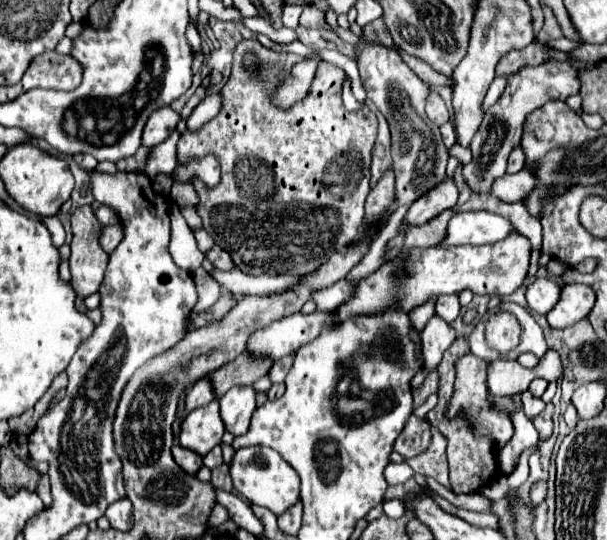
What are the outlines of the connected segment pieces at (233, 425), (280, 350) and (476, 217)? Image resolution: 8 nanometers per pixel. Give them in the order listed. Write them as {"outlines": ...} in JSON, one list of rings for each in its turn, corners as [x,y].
{"outlines":[[[[233,387],[219,399],[221,419],[225,429],[235,437],[249,431],[249,421],[255,411],[255,391],[253,387]]],[[[319,311],[309,315],[295,313],[255,331],[247,341],[247,349],[253,355],[269,355],[273,361],[285,355],[293,355],[301,345],[319,335],[323,323],[333,323],[333,317]]],[[[465,211],[451,217],[447,235],[439,243],[439,247],[451,247],[451,245],[487,245],[497,243],[505,239],[513,231],[513,225],[509,219],[503,219],[501,215],[489,213],[489,211]]]]}

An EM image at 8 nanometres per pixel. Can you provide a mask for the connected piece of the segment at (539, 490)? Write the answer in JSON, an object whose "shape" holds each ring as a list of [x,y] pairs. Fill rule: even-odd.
{"shape":[[[545,481],[535,483],[535,485],[531,487],[531,493],[529,493],[529,503],[531,503],[531,507],[537,507],[539,503],[543,503],[545,495],[547,495],[547,483],[545,483]]]}

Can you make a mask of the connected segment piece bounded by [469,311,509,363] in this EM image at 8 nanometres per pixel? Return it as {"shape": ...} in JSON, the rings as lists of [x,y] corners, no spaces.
{"shape":[[[487,311],[482,316],[479,323],[475,325],[475,329],[471,331],[471,335],[469,335],[470,351],[473,355],[477,355],[479,359],[487,361],[487,363],[491,363],[491,361],[495,361],[495,359],[509,359],[509,355],[497,353],[497,351],[489,349],[487,343],[485,343],[485,323],[489,319],[489,312],[490,311]]]}

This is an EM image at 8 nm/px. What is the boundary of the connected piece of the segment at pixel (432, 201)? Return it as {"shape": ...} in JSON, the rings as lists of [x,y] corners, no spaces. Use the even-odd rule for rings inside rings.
{"shape":[[[445,179],[443,183],[439,183],[439,187],[431,187],[431,191],[427,191],[427,195],[421,195],[407,211],[405,219],[403,219],[403,227],[407,223],[413,225],[421,225],[425,221],[429,221],[431,217],[439,215],[445,209],[451,209],[453,205],[457,205],[459,199],[459,189],[455,185],[453,179]]]}

